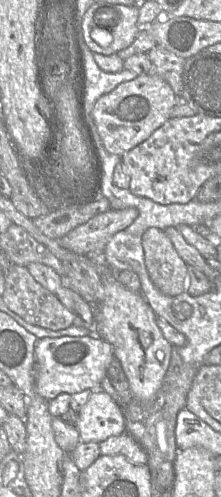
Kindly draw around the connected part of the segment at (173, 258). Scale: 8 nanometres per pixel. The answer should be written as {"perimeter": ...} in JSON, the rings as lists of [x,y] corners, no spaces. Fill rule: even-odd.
{"perimeter":[[[156,227],[148,228],[142,235],[142,247],[145,266],[154,286],[164,295],[172,297],[185,292],[188,282],[188,265],[179,256],[164,230]]]}

